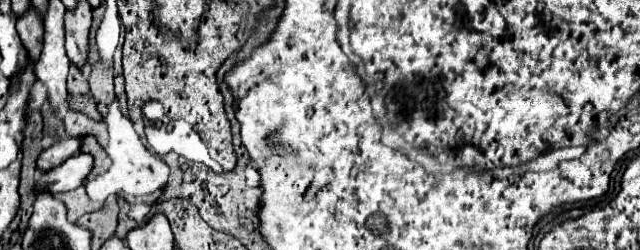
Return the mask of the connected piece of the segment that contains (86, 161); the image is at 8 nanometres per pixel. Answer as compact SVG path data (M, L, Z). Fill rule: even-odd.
M79 153L77 157L67 159L59 167L53 167L37 181L37 189L47 189L51 193L73 191L89 177L93 171L93 157L87 153Z

